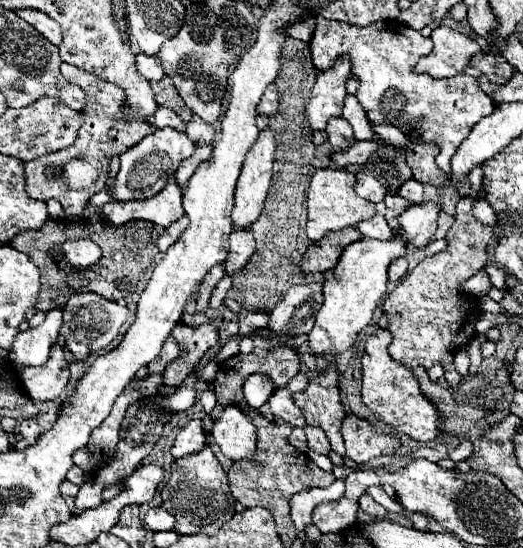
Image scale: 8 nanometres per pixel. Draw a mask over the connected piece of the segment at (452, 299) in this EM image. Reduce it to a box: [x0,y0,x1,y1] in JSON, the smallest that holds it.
[383,184,493,390]

